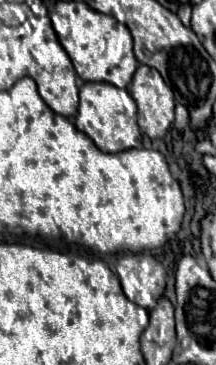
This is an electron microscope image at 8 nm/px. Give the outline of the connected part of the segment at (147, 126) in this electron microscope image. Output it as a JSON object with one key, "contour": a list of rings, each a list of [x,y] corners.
{"contour":[[[139,66],[131,86],[131,96],[137,102],[137,124],[151,140],[163,138],[175,120],[175,98],[159,72],[149,66]]]}

